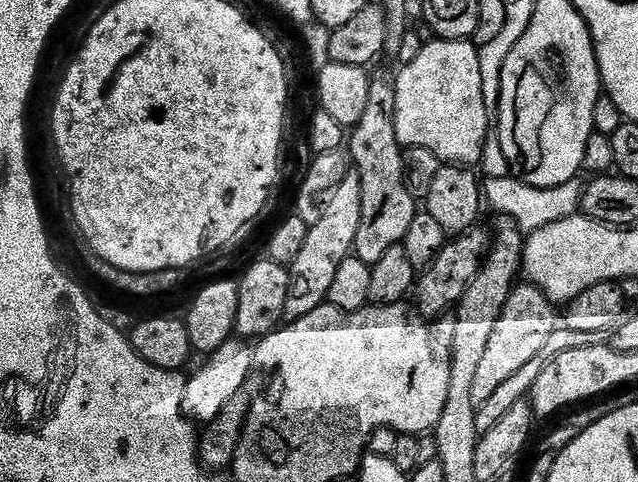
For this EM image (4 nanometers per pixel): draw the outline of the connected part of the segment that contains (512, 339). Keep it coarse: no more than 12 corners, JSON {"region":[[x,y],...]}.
{"region":[[512,288],[473,386],[476,408],[542,353],[554,304]]}

